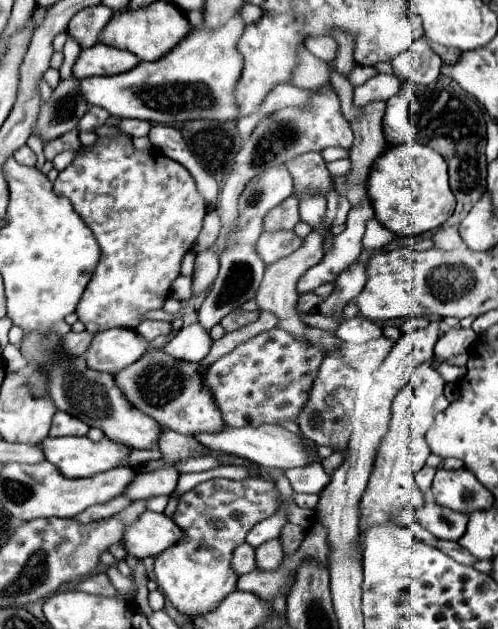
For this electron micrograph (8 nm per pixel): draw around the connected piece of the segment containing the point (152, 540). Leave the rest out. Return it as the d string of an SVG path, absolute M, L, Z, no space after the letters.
M149 510L137 522L127 526L123 534L125 548L135 558L159 556L161 552L177 544L181 536L183 536L181 528L171 518Z

